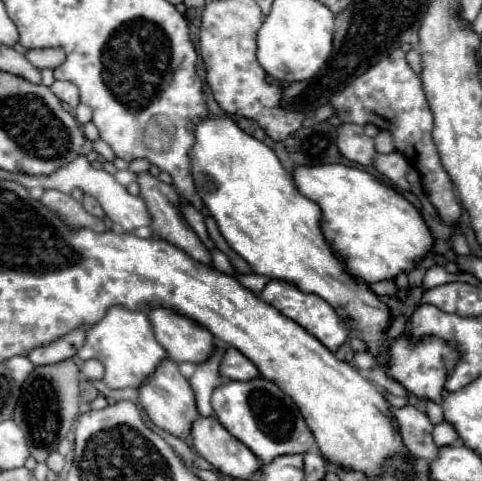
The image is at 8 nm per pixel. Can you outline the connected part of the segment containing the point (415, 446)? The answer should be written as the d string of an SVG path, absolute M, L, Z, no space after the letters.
M411 405L391 407L391 413L399 425L399 435L405 447L413 455L425 461L433 461L433 457L437 457L437 445L433 443L433 437L431 437L433 425L429 417Z

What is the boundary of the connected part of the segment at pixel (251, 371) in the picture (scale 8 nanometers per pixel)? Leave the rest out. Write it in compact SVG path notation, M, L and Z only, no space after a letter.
M229 347L223 355L223 361L219 365L219 373L225 379L233 379L233 381L251 381L253 377L259 375L257 367L237 349Z

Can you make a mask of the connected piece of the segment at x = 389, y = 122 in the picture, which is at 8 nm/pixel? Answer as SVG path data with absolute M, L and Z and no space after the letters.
M395 49L393 55L385 57L381 63L373 65L373 69L367 69L361 77L357 77L357 81L347 85L341 93L333 95L331 105L335 107L343 123L357 123L357 125L373 123L379 129L389 131L395 139L397 151L401 151L411 161L411 167L421 175L423 189L429 201L439 211L441 219L445 223L459 221L459 215L461 215L459 199L451 191L451 179L447 171L443 169L437 147L431 139L433 113L427 105L421 79L419 75L411 71L411 67L405 61L405 53L401 49Z

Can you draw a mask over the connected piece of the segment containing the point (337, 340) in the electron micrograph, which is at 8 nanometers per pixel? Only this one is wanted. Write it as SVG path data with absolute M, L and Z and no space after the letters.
M273 279L273 281L269 281L265 285L265 289L261 291L259 297L261 297L261 301L277 307L277 311L281 315L285 315L285 317L293 319L295 323L299 323L307 333L311 333L315 339L319 339L331 353L335 353L345 343L345 339L351 335L351 331L345 325L345 321L337 315L337 311L325 299L321 299L315 293L305 293L293 283L285 283L285 281Z

